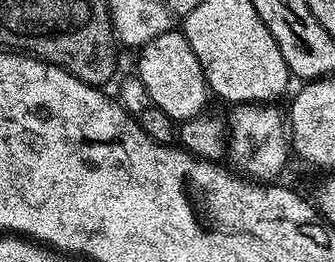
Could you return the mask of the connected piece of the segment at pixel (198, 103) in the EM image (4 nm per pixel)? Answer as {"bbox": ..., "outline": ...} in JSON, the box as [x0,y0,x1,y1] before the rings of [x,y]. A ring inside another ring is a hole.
{"bbox":[134,30,210,122],"outline":[[[173,30],[158,34],[150,42],[146,42],[139,49],[140,61],[134,68],[142,86],[146,86],[155,107],[166,110],[170,118],[177,122],[193,120],[205,111],[204,103],[210,100],[208,83],[204,80],[202,66],[190,50],[190,42],[186,42],[183,31]]]}

